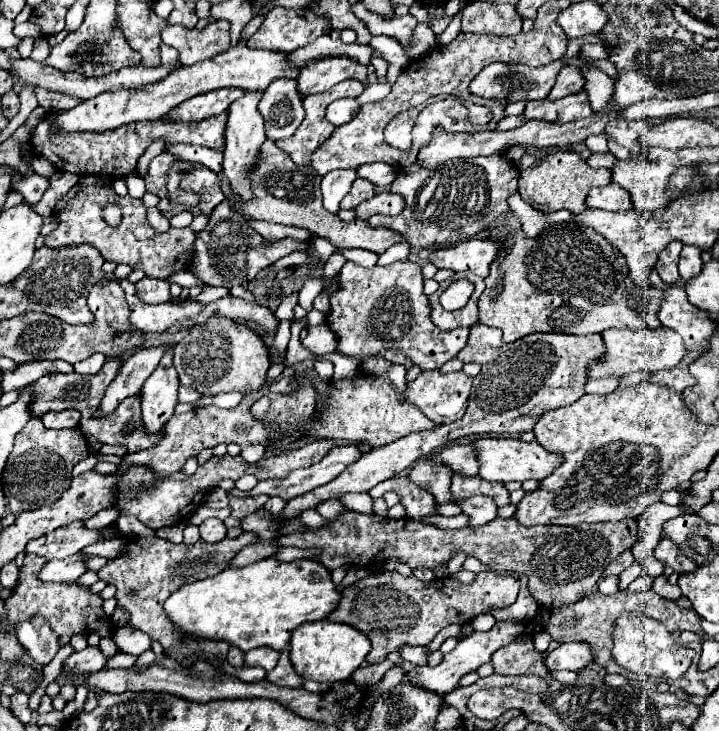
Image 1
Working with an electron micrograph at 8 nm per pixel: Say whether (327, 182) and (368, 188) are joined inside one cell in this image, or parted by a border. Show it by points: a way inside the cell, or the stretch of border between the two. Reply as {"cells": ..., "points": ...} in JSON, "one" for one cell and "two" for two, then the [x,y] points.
{"cells":"two","points":[[341,210],[340,203],[349,193],[357,178]]}

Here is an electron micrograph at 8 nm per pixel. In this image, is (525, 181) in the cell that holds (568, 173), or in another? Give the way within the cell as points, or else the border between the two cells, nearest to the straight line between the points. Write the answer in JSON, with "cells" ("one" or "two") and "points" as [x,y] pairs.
{"cells":"one","points":[[563,172]]}

